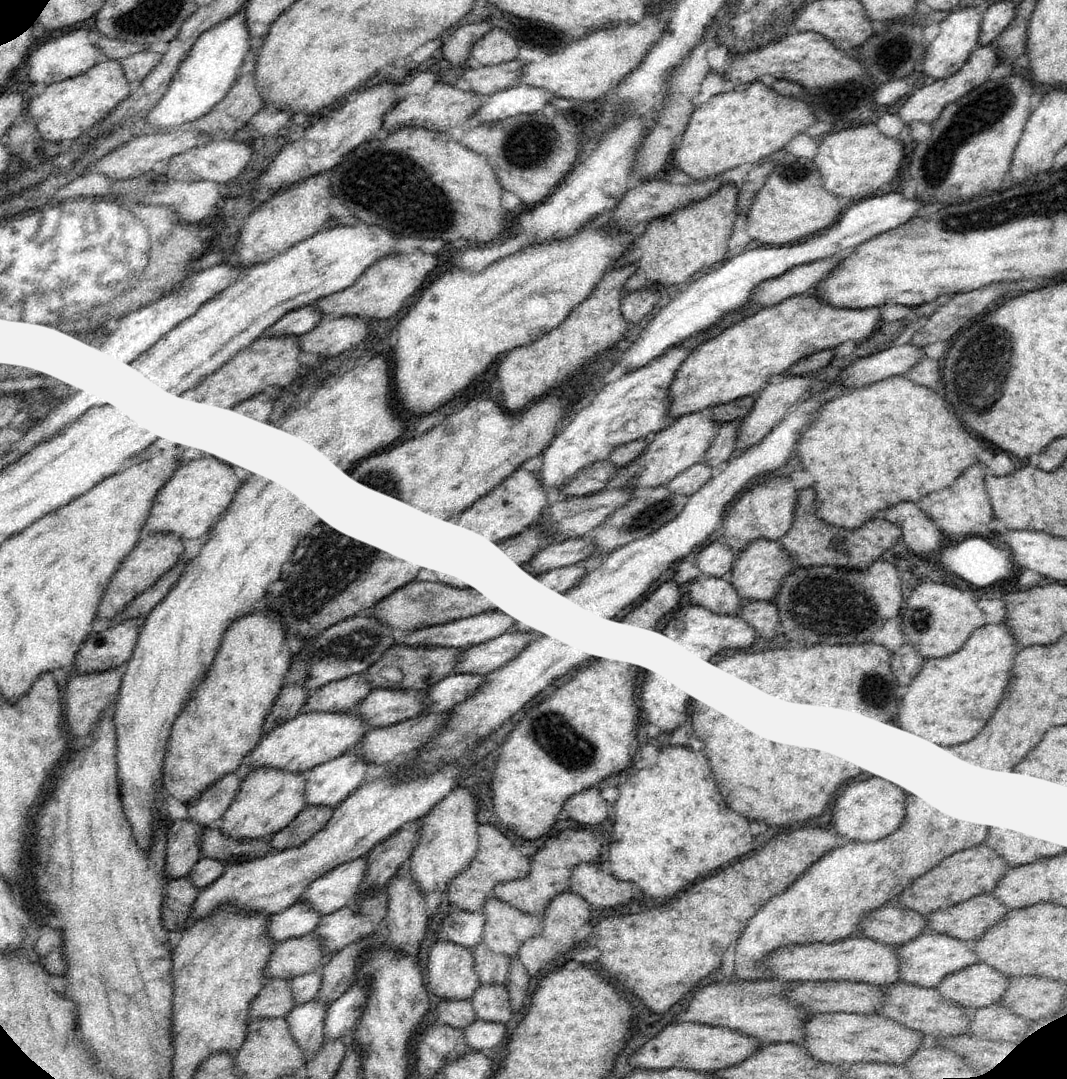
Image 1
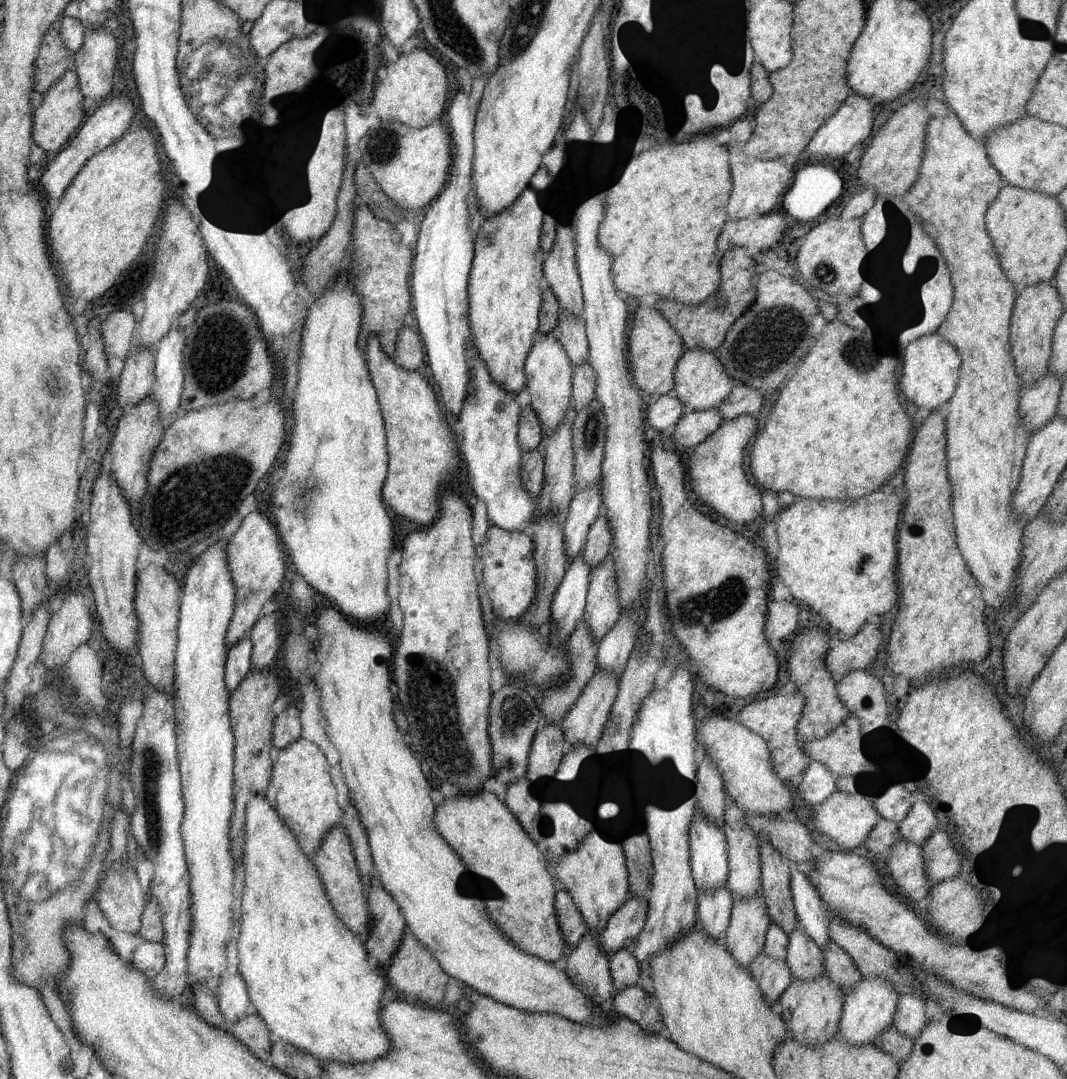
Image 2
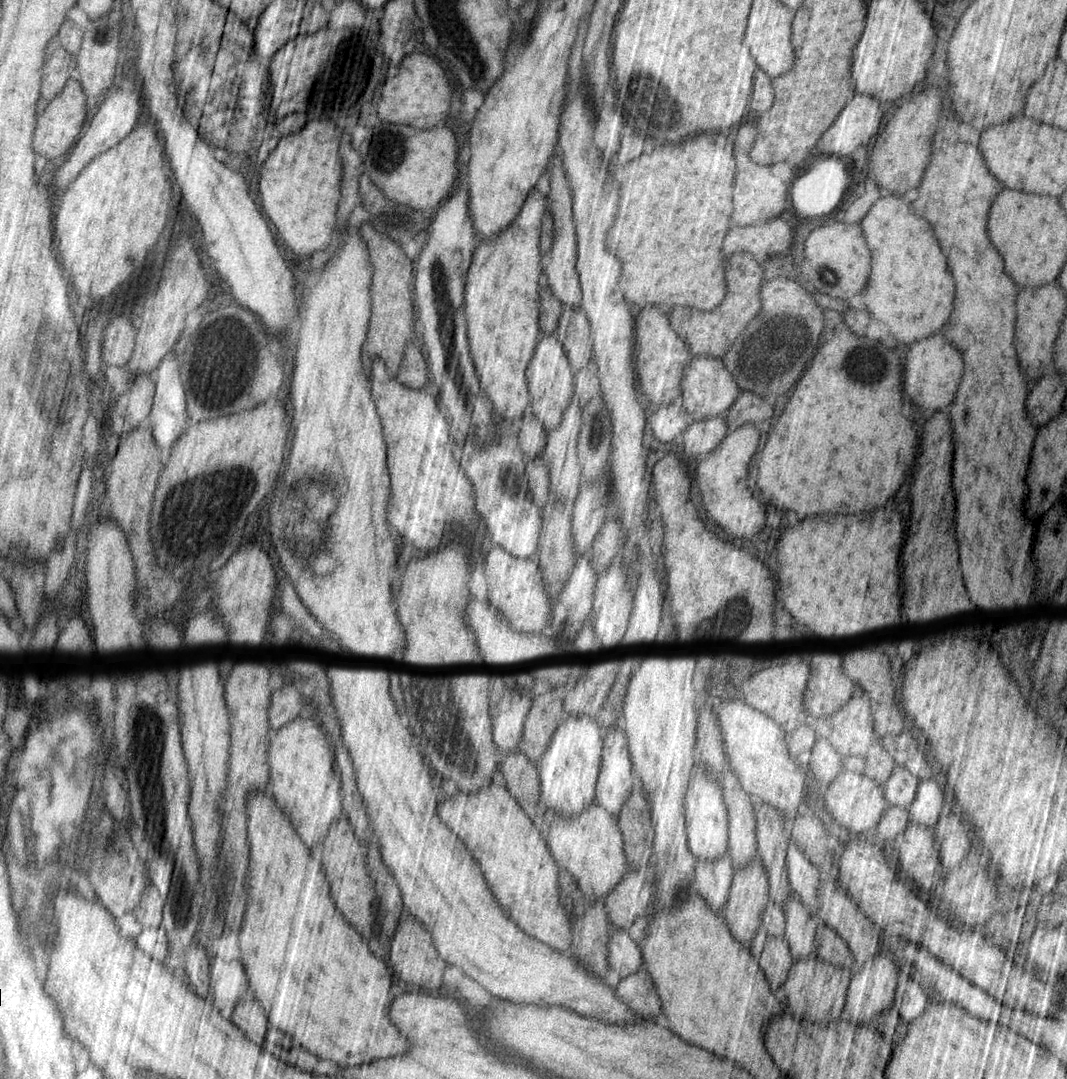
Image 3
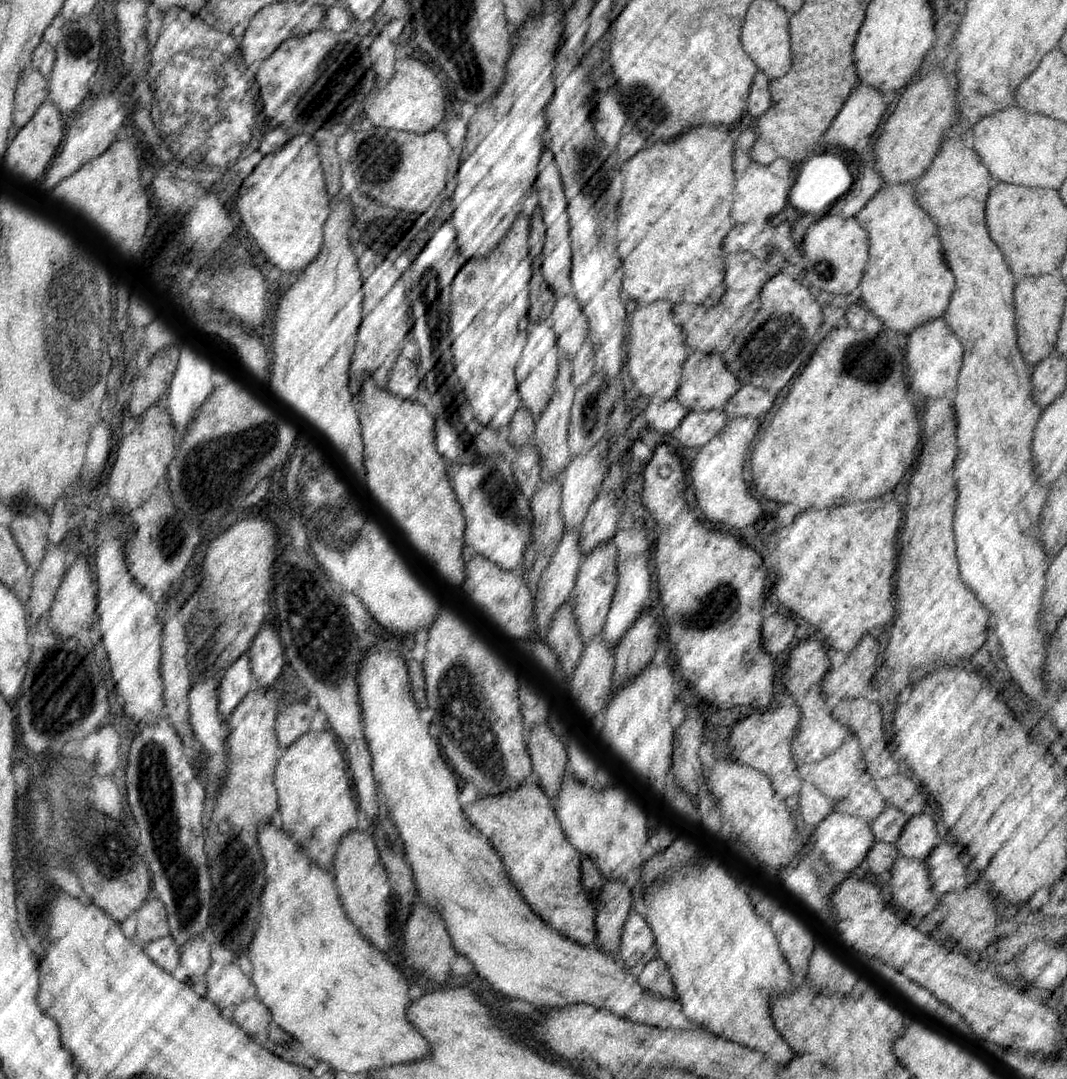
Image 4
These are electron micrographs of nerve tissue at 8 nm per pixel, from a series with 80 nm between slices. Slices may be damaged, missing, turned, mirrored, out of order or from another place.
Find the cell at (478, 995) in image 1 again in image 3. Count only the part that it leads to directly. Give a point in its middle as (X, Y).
(900, 789)

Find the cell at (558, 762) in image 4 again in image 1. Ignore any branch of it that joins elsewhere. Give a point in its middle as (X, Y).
(289, 703)

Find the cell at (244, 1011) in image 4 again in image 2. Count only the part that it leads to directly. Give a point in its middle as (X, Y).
(252, 1032)

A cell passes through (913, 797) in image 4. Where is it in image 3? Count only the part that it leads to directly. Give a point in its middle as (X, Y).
(904, 750)

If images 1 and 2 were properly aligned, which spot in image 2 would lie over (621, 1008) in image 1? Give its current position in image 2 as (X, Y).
(959, 692)

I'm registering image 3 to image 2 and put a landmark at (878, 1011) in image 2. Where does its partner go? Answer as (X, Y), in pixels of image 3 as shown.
(878, 1004)

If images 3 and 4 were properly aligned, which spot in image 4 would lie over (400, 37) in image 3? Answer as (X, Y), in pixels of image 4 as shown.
(392, 43)

